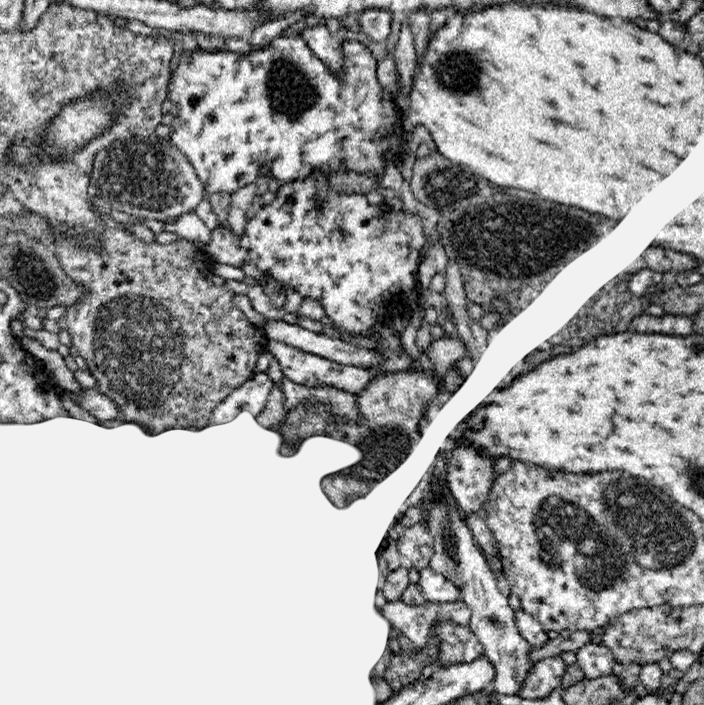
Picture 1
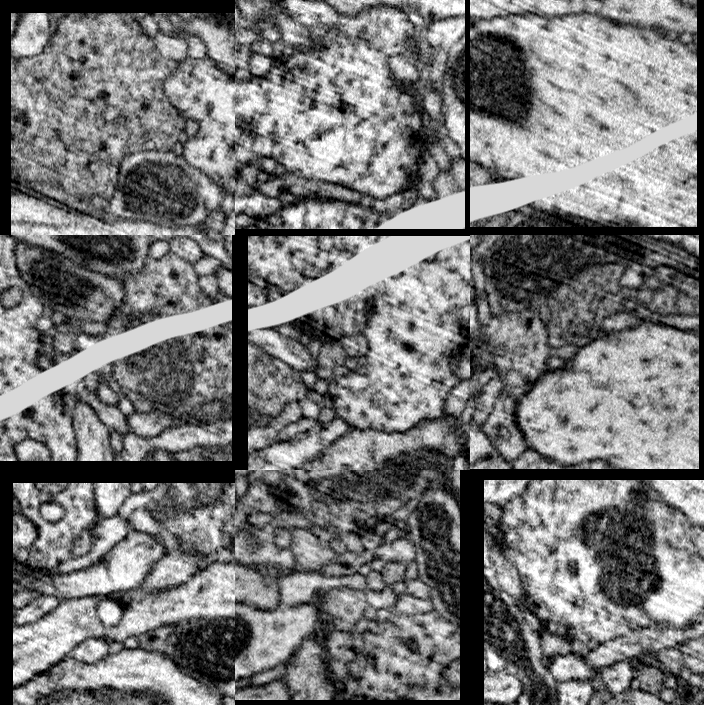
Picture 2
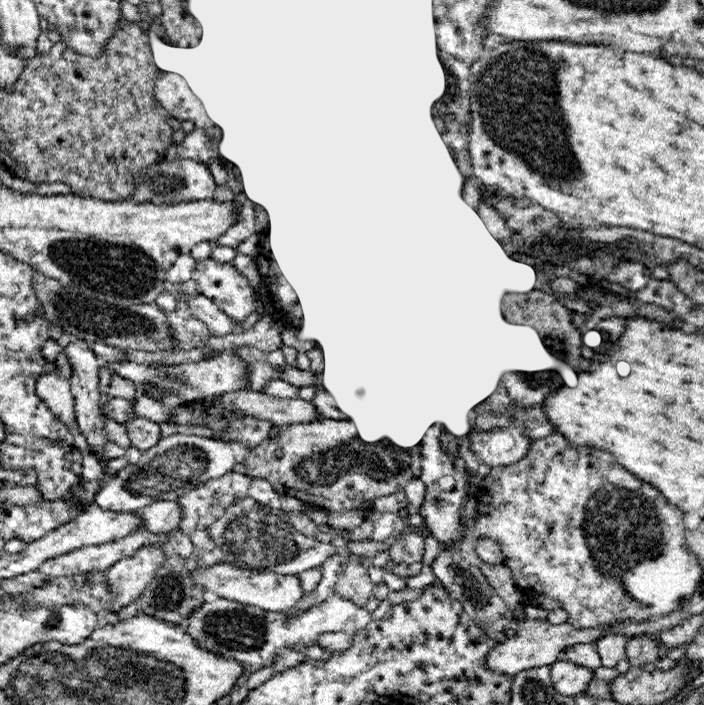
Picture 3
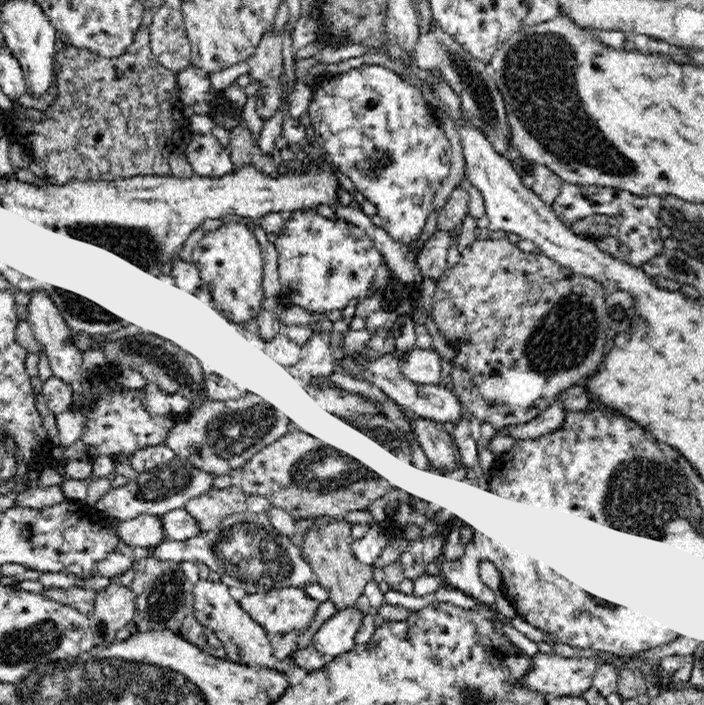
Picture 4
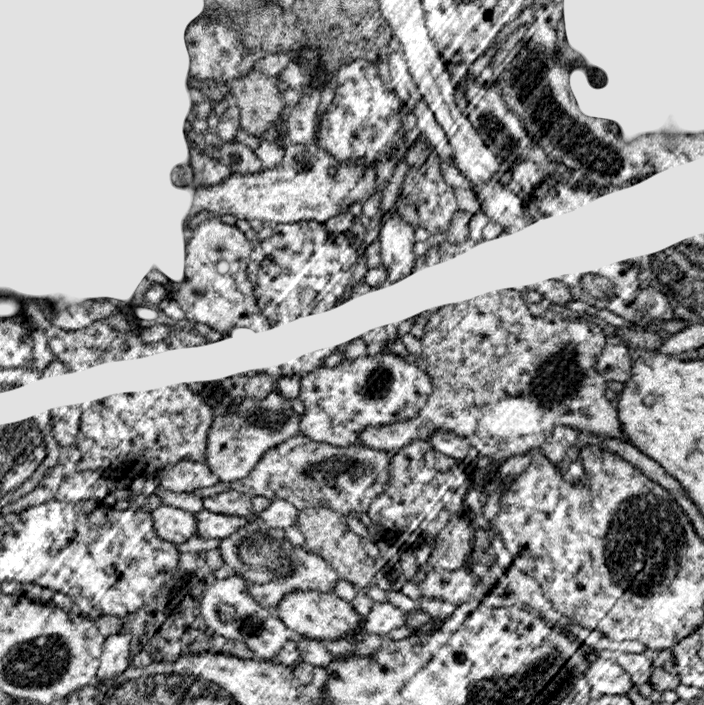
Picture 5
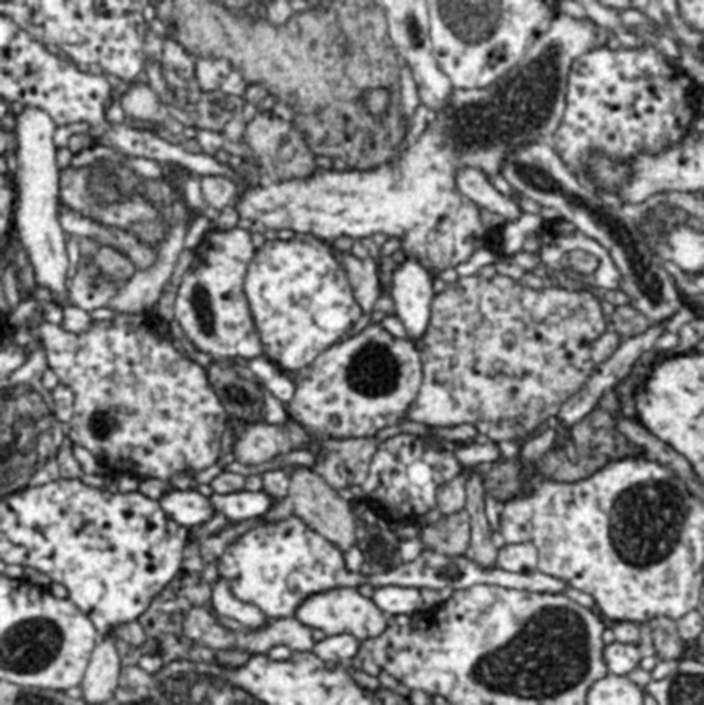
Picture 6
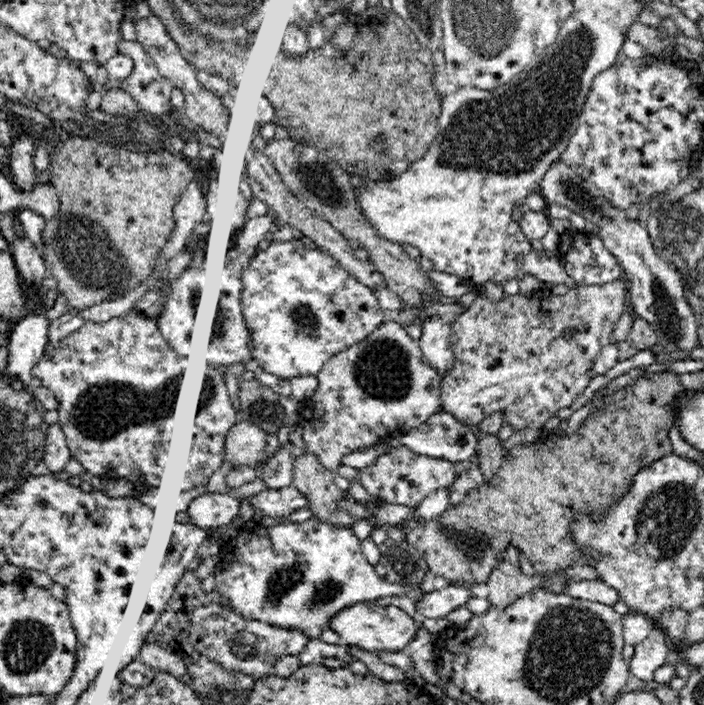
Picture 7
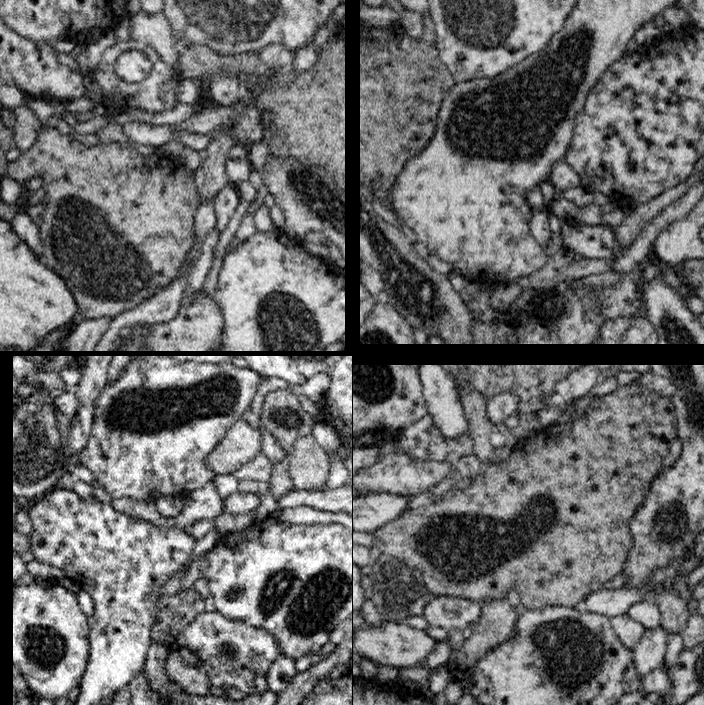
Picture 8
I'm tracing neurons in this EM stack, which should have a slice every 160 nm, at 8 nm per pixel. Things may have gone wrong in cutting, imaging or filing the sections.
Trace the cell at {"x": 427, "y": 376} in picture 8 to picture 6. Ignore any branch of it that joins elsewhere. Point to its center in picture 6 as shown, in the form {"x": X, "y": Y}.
{"x": 413, "y": 291}

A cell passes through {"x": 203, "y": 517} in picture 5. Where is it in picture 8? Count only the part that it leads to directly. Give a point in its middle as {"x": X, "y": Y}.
{"x": 365, "y": 515}

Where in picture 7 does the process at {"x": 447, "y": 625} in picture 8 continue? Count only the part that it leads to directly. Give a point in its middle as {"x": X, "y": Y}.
{"x": 444, "y": 599}

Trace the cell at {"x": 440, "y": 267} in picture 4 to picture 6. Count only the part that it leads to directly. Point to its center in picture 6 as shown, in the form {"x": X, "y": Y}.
{"x": 418, "y": 202}

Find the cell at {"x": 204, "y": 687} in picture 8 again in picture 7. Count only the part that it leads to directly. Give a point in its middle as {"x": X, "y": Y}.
{"x": 159, "y": 658}

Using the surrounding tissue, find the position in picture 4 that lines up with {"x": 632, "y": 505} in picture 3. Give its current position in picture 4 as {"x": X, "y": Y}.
{"x": 645, "y": 480}

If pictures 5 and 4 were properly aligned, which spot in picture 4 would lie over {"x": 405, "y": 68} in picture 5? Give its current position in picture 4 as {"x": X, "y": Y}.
{"x": 422, "y": 72}

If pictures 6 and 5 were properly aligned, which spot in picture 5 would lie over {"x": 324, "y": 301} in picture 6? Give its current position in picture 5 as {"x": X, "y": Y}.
{"x": 319, "y": 286}

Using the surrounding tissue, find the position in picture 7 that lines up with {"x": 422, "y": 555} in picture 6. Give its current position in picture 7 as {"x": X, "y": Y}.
{"x": 436, "y": 559}

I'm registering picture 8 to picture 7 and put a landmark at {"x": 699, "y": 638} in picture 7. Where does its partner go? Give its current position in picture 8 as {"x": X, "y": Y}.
{"x": 690, "y": 648}

